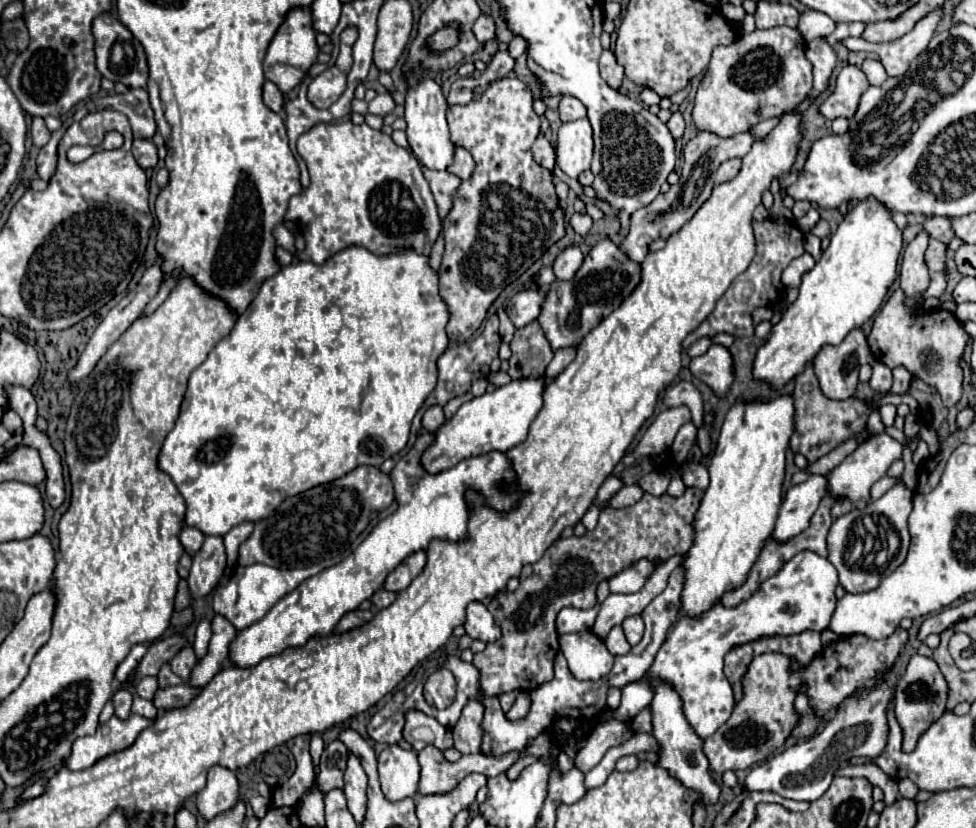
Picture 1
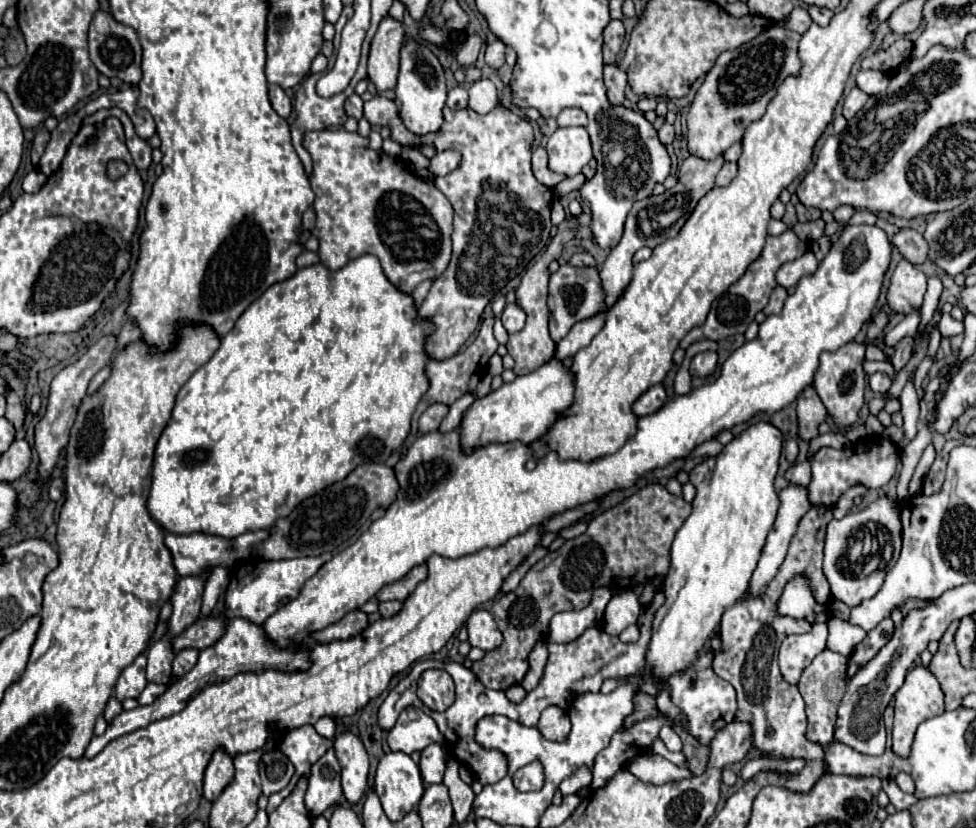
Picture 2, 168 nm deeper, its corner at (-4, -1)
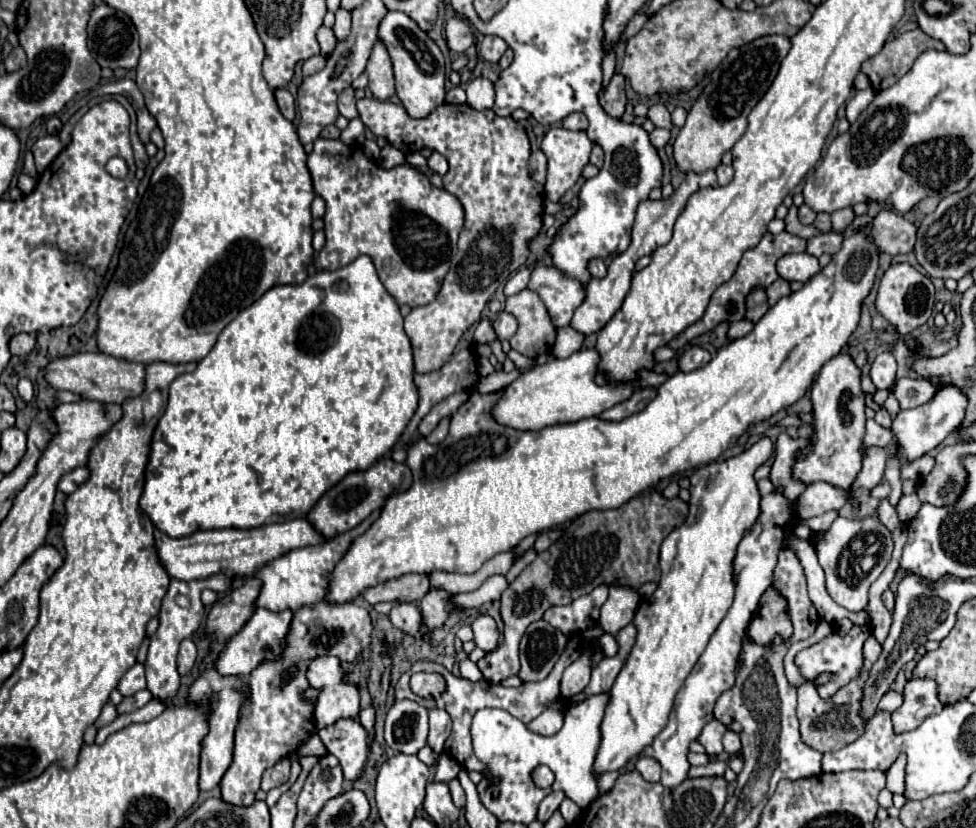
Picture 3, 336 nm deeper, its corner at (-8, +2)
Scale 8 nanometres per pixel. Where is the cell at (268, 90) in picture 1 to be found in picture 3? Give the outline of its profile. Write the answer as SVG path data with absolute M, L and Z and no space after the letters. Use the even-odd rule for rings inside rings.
M279 88L279 90L275 90L275 100L277 100L277 104L279 104L281 114L283 114L287 120L293 120L293 118L295 118L295 98L293 98L287 90Z

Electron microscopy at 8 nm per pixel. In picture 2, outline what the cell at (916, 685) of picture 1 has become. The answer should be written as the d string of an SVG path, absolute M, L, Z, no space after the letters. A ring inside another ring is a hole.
M915 667L907 673L903 687L895 693L895 723L893 723L893 751L901 757L907 757L911 751L911 743L915 737L915 729L919 723L941 715L943 709L943 691L937 679L925 669Z

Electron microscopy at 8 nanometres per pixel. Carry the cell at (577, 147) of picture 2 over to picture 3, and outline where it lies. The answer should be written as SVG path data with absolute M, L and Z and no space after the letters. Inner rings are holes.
M551 128L543 142L541 150L549 160L545 196L551 202L559 202L559 198L573 188L579 180L583 166L589 162L593 142L587 132L573 132L567 128Z

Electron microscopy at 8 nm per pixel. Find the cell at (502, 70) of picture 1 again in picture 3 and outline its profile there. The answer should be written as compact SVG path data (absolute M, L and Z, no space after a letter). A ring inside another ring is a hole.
M485 36L479 42L479 54L487 62L499 62L499 58L505 54L505 50L507 50L507 42L499 36Z

